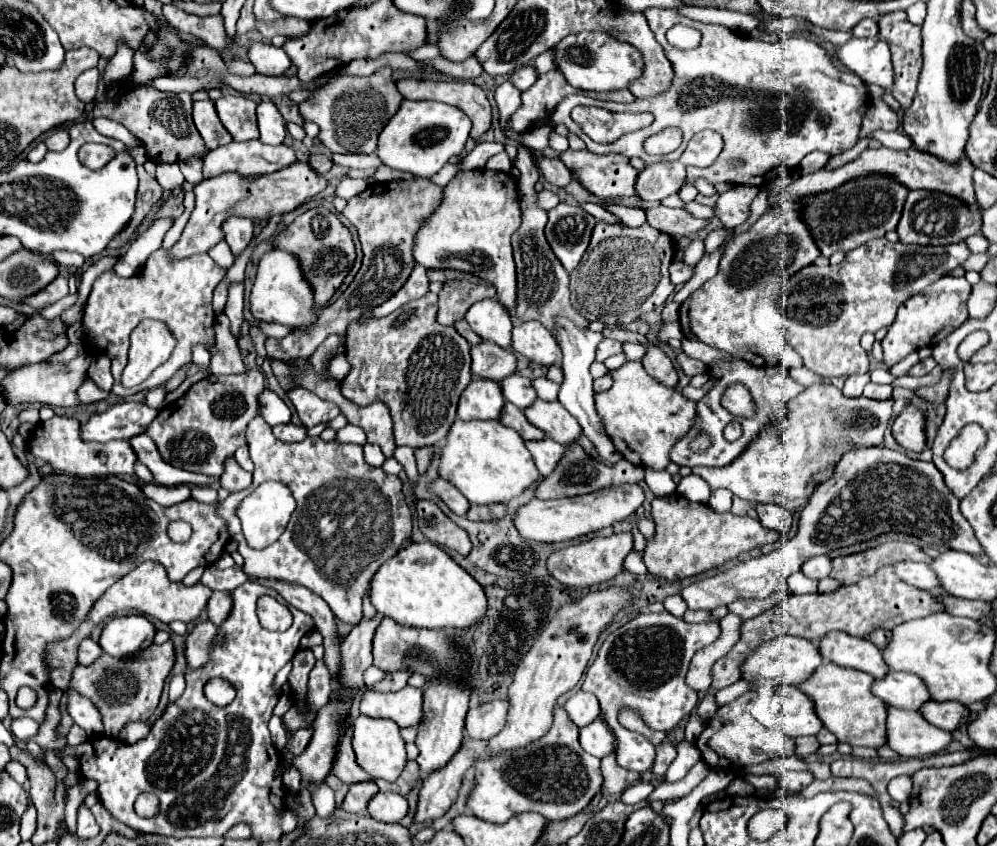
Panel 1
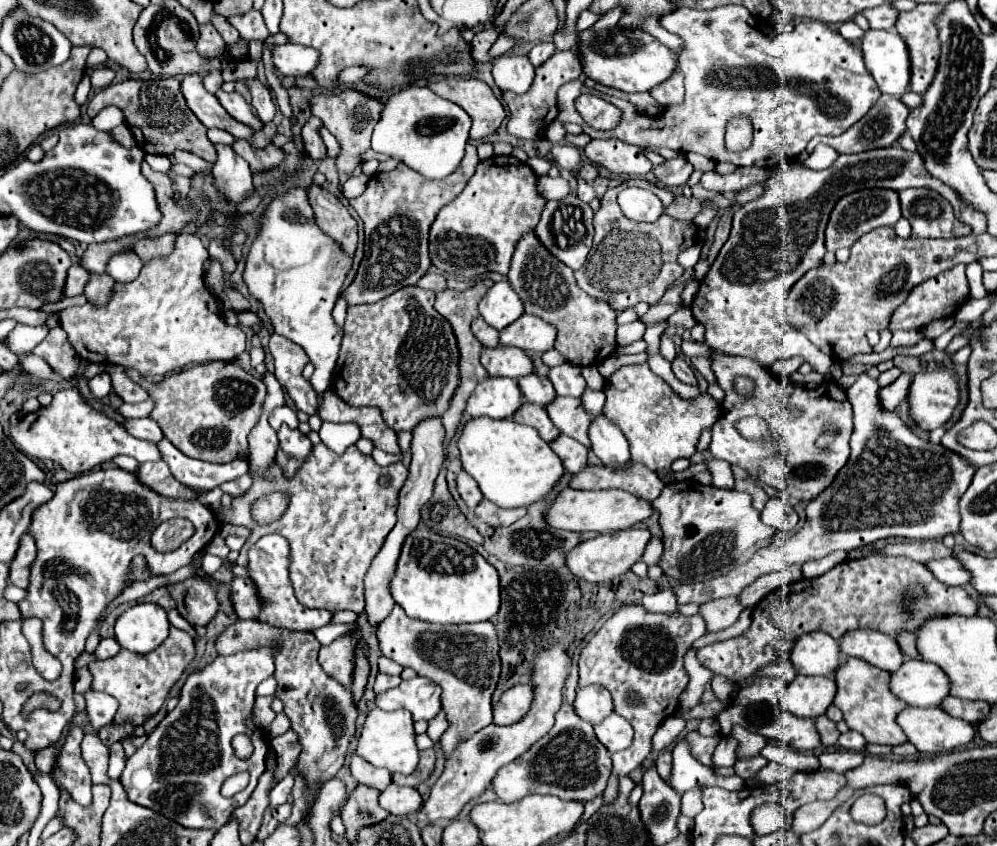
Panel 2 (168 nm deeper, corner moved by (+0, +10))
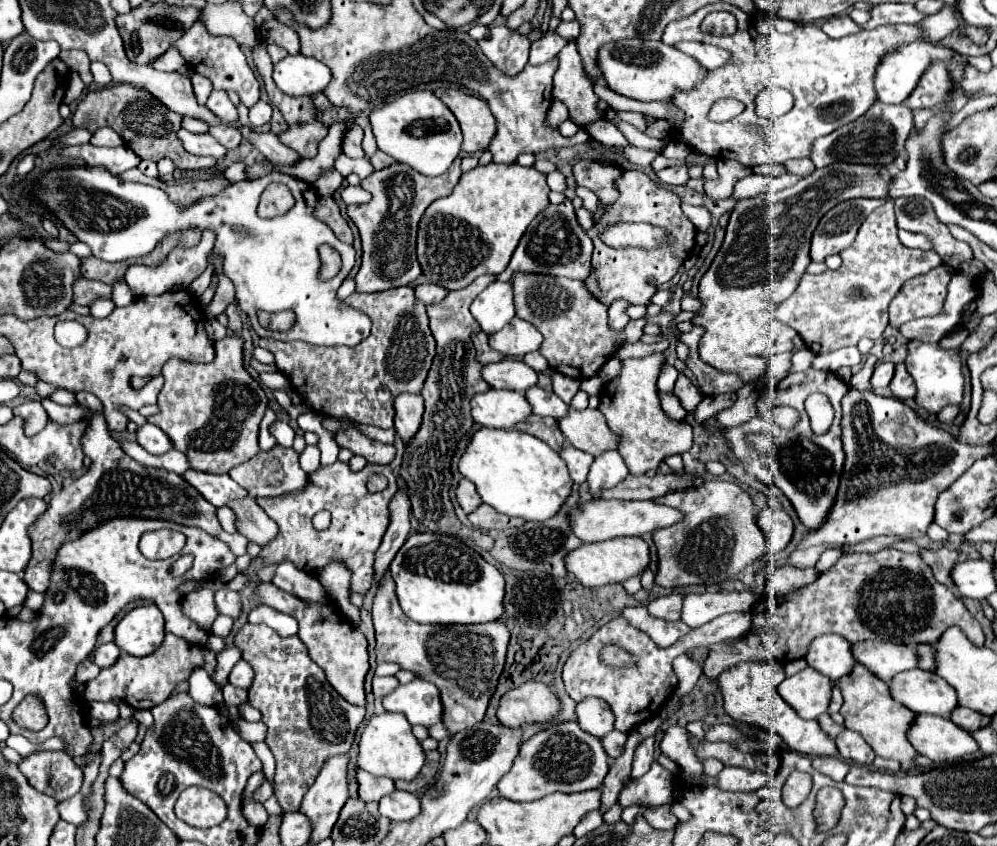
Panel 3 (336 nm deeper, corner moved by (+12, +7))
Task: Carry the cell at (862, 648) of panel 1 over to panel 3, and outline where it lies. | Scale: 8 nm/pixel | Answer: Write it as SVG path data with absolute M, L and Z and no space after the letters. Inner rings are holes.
M858 641L852 645L852 651L858 663L868 667L886 683L890 683L894 675L918 667L918 653L908 645L890 641Z

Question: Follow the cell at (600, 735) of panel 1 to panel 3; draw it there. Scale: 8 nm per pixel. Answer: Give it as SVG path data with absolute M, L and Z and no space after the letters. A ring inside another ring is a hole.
M616 729L610 731L610 733L602 739L602 745L604 745L608 757L612 757L612 759L620 757L620 755L624 753L626 739L628 739L628 735L622 735L622 731L616 731Z

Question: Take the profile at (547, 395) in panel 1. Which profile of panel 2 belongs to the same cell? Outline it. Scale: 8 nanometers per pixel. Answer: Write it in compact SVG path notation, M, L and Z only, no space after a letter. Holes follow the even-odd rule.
M570 362L550 368L548 380L552 382L558 396L572 396L572 398L580 398L586 384L580 374L580 366L570 364Z

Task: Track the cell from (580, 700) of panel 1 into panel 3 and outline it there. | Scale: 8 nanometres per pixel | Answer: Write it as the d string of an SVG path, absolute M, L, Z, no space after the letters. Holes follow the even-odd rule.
M592 697L580 701L576 707L576 715L580 727L598 739L602 739L608 731L614 729L614 713L602 699Z

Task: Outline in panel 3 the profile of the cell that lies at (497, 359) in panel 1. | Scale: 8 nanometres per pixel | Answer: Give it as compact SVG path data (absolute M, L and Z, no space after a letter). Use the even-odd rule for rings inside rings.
M504 359L498 363L484 365L482 377L492 389L526 391L536 385L538 373L520 359Z

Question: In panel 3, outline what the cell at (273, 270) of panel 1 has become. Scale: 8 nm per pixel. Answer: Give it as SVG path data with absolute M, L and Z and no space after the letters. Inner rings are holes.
M102 167L52 169L38 181L16 177L14 185L18 187L22 183L32 187L32 195L42 201L80 241L90 245L92 253L102 261L144 257L154 251L154 247L166 235L176 231L214 231L216 241L212 253L214 257L222 259L222 271L236 287L238 307L248 315L254 331L260 337L280 339L280 333L268 331L258 323L258 309L270 313L292 309L296 313L296 325L282 335L284 341L306 341L322 347L354 347L370 335L370 317L366 317L360 309L346 305L336 295L338 287L356 265L356 251L352 245L338 241L330 227L314 217L314 207L320 195L308 181L272 171L254 181L238 181L226 187L222 193L202 197L188 207L170 201L166 191L158 187L120 181ZM274 181L288 185L296 203L282 217L260 219L256 213L260 193L268 183ZM322 243L332 245L342 257L338 275L328 281L320 279L318 247Z

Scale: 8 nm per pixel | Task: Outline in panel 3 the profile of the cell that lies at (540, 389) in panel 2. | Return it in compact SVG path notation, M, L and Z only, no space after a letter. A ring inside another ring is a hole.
M530 387L526 391L526 399L530 401L534 413L540 417L562 419L568 415L568 405L562 403L562 399L558 399L558 395L554 395L552 391L544 391L540 387Z

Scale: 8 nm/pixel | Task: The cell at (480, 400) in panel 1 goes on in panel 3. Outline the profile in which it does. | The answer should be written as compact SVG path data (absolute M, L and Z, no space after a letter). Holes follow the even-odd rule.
M490 389L486 393L478 393L472 399L472 417L482 427L510 429L532 415L530 403L524 393L518 391L502 391Z

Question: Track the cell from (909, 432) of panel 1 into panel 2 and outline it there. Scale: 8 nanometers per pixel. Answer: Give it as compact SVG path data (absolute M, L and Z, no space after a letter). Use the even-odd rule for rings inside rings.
M948 370L920 372L914 376L908 392L910 416L922 430L942 426L958 404L956 376Z

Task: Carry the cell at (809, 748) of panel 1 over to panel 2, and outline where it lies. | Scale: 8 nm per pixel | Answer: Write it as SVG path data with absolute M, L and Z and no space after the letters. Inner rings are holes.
M818 716L816 720L816 730L820 734L820 742L822 746L832 746L838 742L838 730L836 730L836 724L832 720L828 720L826 716Z

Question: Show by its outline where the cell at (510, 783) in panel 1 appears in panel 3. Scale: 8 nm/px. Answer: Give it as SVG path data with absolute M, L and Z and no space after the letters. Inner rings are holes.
M576 721L560 723L546 731L536 733L522 747L514 759L512 769L498 781L498 791L510 801L536 801L550 793L578 793L602 787L608 773L608 755L602 741L588 735Z

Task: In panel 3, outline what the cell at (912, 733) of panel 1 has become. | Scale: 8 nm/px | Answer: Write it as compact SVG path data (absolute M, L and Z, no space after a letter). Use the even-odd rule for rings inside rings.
M918 715L908 741L920 755L936 763L954 761L978 751L978 743L968 731L958 727L950 717L940 715Z

